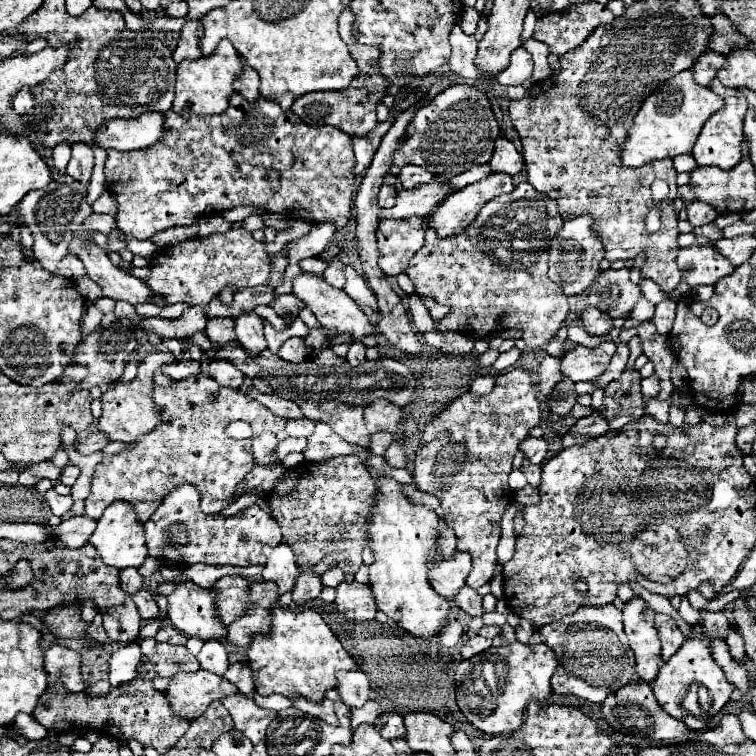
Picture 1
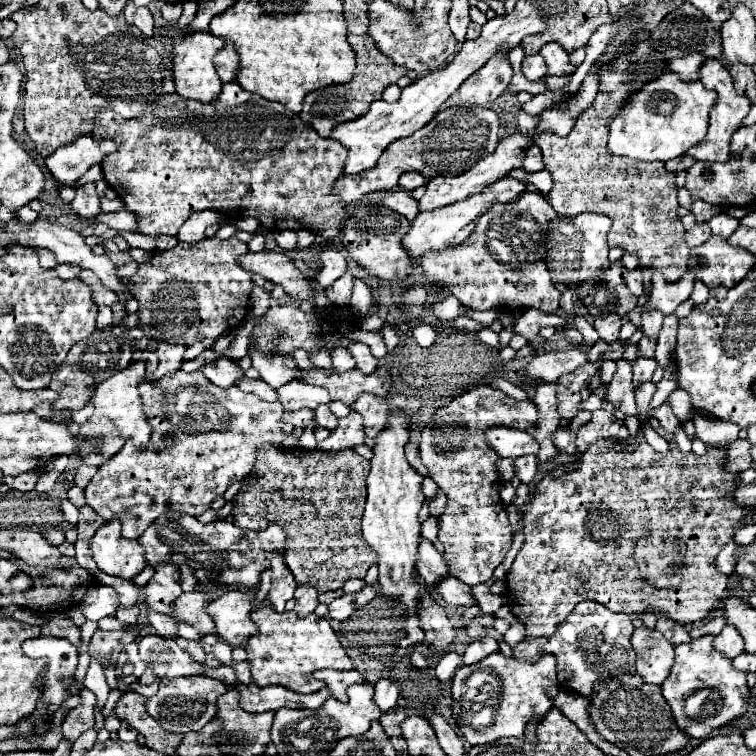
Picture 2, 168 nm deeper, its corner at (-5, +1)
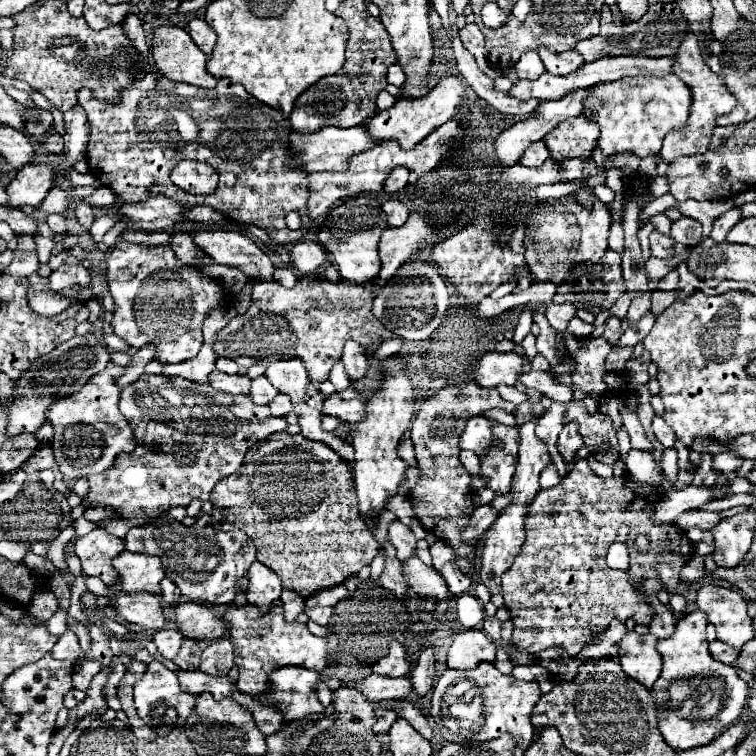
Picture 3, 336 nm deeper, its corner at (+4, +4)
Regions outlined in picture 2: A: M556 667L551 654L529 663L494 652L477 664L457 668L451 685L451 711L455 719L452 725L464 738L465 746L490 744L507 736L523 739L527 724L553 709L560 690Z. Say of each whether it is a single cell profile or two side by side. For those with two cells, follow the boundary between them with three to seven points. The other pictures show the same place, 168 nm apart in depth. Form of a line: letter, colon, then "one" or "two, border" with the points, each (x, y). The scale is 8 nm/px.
A: one

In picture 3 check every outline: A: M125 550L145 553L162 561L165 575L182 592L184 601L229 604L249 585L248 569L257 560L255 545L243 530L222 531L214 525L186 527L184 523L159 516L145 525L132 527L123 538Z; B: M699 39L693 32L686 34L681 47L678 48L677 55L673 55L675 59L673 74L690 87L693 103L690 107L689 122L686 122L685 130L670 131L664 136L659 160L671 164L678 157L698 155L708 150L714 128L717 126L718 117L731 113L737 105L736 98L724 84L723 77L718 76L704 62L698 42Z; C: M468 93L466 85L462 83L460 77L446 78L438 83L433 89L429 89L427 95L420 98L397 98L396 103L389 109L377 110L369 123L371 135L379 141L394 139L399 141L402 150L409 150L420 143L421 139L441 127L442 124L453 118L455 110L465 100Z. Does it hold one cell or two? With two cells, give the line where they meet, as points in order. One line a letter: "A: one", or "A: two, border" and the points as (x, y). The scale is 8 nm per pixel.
A: one
B: one
C: one

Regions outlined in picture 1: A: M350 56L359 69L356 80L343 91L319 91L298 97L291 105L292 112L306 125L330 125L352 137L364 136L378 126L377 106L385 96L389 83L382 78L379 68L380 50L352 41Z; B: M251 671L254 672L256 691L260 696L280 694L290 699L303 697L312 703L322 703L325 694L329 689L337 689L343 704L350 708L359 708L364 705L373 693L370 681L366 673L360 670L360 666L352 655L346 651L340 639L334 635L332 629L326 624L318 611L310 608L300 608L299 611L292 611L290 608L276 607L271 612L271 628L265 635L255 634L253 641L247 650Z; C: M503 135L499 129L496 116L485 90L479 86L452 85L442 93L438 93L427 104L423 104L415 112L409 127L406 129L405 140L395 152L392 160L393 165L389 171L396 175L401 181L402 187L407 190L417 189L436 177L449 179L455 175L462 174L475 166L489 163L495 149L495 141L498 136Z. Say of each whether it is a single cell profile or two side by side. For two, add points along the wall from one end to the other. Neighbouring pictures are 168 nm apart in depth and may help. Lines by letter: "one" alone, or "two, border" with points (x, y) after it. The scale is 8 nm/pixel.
A: one
B: two, border (359, 670), (340, 670), (336, 674), (336, 687)
C: two, border (397, 175), (407, 164), (421, 165), (435, 175)

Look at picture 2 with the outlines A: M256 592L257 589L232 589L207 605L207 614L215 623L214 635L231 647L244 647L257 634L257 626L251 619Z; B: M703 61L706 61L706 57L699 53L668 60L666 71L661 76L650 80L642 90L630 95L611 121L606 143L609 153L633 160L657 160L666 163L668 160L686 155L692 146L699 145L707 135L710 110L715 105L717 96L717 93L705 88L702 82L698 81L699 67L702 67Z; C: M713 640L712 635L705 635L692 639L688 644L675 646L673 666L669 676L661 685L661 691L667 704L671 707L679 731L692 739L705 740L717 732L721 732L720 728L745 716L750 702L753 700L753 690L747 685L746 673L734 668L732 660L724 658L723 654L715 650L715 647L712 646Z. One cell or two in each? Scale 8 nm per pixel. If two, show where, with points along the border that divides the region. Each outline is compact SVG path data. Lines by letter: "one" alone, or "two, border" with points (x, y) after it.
A: one
B: two, border (666, 71), (674, 72), (683, 81), (697, 81)
C: one

